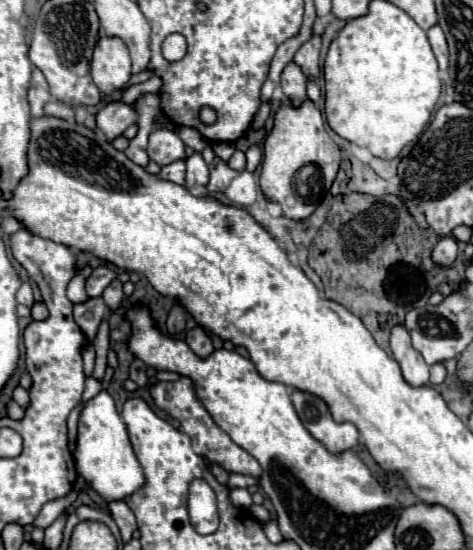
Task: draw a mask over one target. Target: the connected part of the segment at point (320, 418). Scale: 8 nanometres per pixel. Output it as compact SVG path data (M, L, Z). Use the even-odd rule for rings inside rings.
M291 391L291 401L295 411L305 425L305 429L323 443L323 447L335 455L351 451L359 445L359 431L353 423L335 423L323 399L303 393Z

